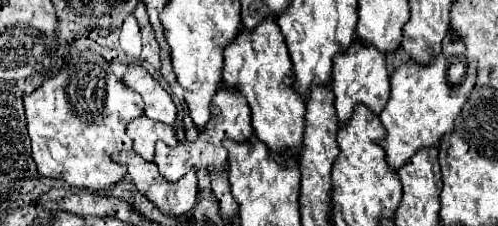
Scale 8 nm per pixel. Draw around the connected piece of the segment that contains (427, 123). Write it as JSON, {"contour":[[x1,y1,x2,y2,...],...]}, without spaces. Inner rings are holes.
{"contour":[[449,33,443,41,443,51,435,55,429,65,407,61,391,75,391,97,379,115,383,127,387,129,387,137,381,145,387,153,391,169,401,169,419,149,439,147,441,137,455,131,455,119,475,87,475,61,465,53,463,41],[451,65,465,65,465,75,457,83,449,79]]}

